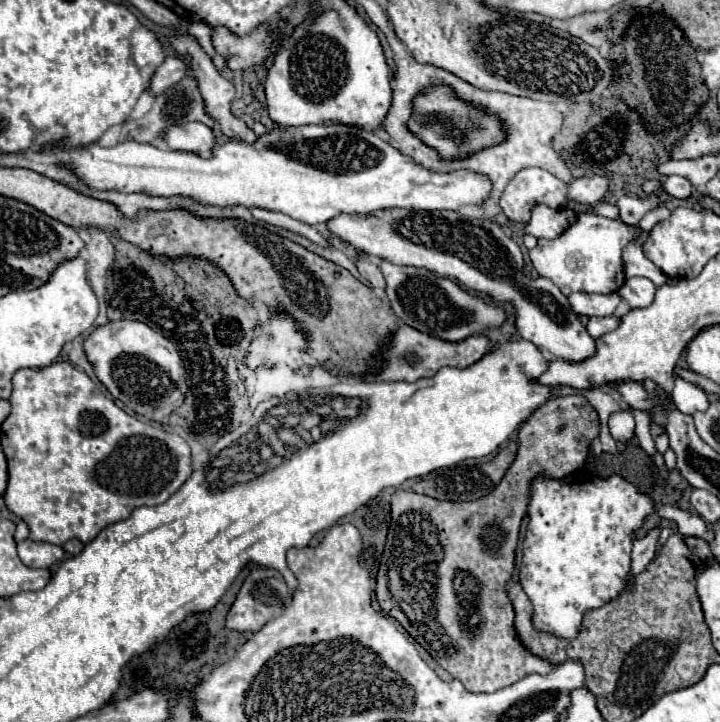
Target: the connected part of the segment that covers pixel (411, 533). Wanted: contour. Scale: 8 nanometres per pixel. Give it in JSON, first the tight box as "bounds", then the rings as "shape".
{"bounds":[376,394,598,692],"shape":[[[576,394],[552,398],[522,424],[518,434],[518,456],[502,482],[490,494],[472,502],[440,502],[408,490],[396,490],[392,494],[392,522],[376,576],[376,600],[380,608],[396,618],[444,670],[464,684],[468,692],[496,692],[518,682],[526,674],[546,674],[554,668],[520,642],[514,628],[514,608],[508,598],[506,584],[514,574],[518,534],[530,502],[532,480],[540,474],[558,480],[582,468],[590,442],[598,436],[598,430],[598,414],[584,396]]]}

